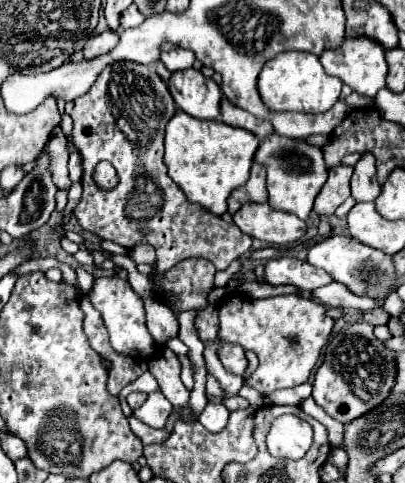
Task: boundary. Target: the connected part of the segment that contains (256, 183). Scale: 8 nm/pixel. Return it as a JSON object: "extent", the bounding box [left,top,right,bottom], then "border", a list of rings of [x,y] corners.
{"extent":[229,164,267,214],"border":[[[261,164],[251,166],[251,176],[243,188],[237,188],[229,196],[229,212],[235,214],[241,204],[245,202],[267,202],[267,188],[265,188],[265,172]]]}

